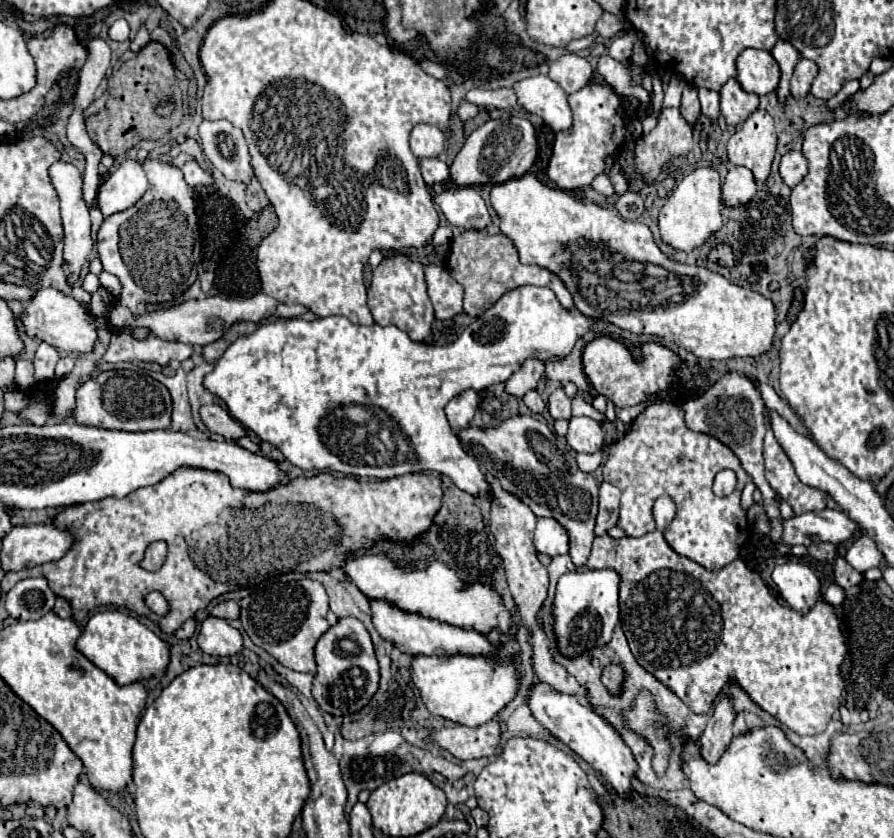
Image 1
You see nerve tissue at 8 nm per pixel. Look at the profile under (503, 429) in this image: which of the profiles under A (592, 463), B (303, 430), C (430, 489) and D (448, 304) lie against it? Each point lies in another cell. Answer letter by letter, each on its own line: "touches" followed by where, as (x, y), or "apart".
A: touches (578, 466)
B: touches (472, 457)
C: apart
D: apart

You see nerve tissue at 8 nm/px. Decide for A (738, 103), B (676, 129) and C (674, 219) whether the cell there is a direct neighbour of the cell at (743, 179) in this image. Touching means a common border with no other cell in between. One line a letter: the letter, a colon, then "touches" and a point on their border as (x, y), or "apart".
A: apart
B: apart
C: touches (721, 194)

